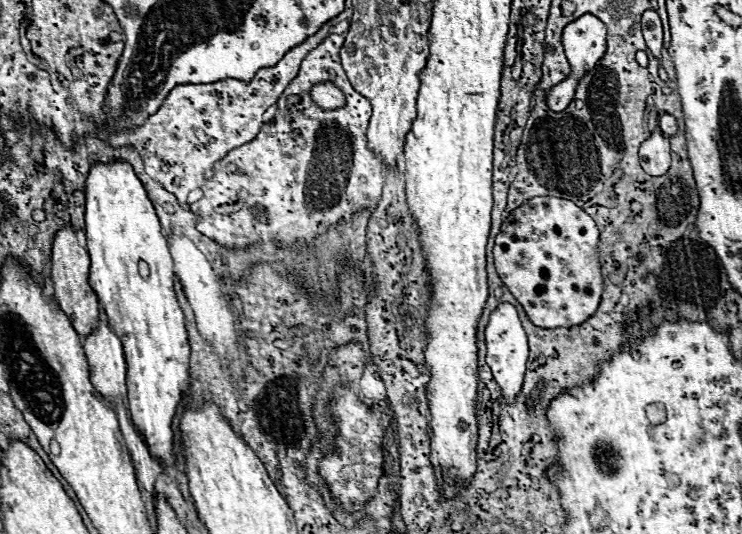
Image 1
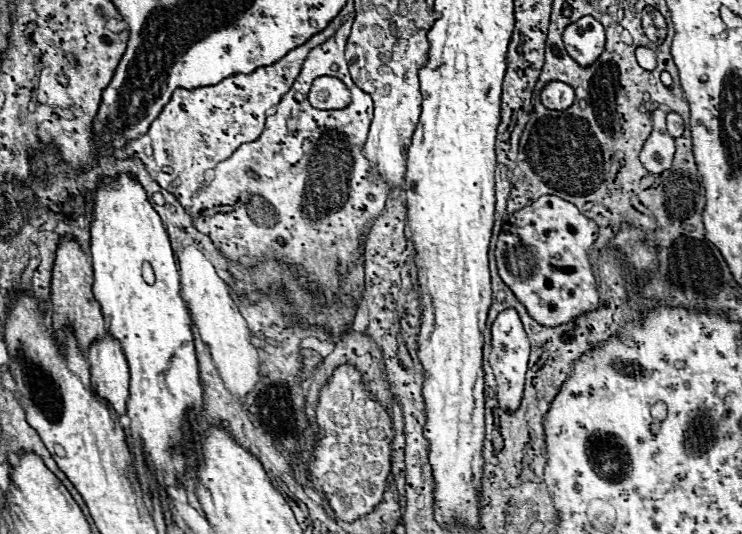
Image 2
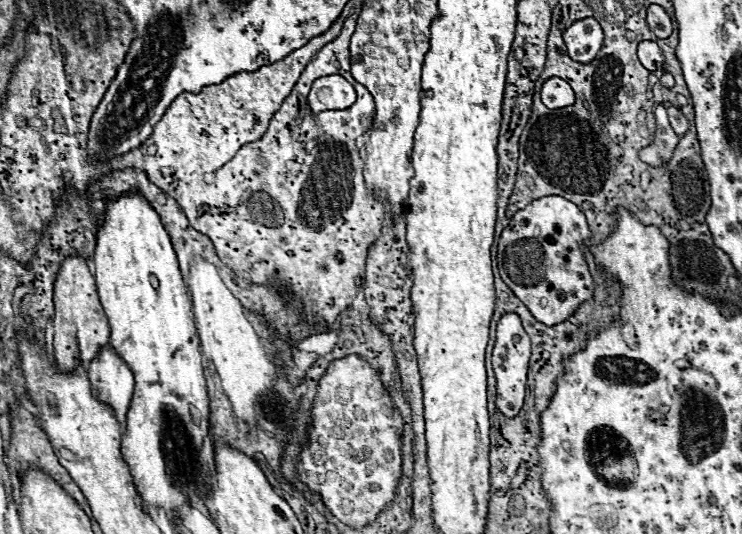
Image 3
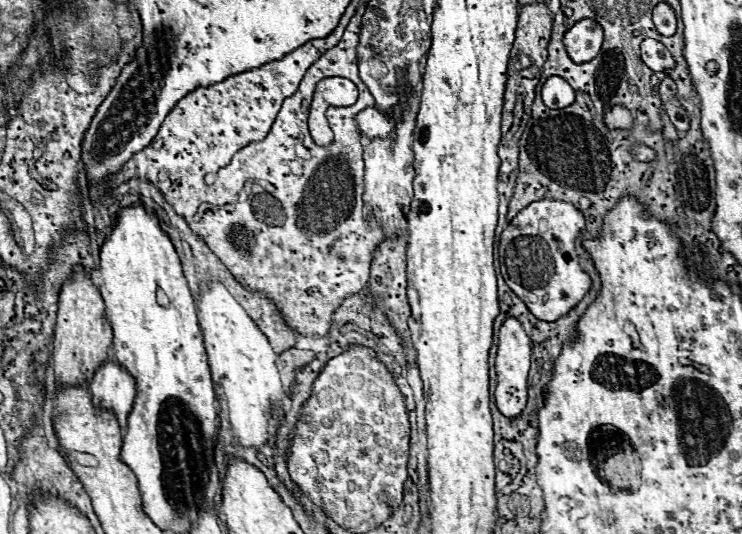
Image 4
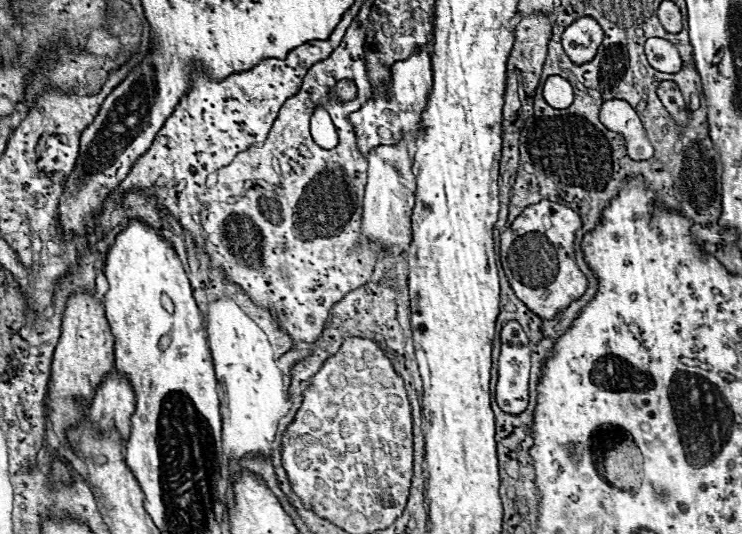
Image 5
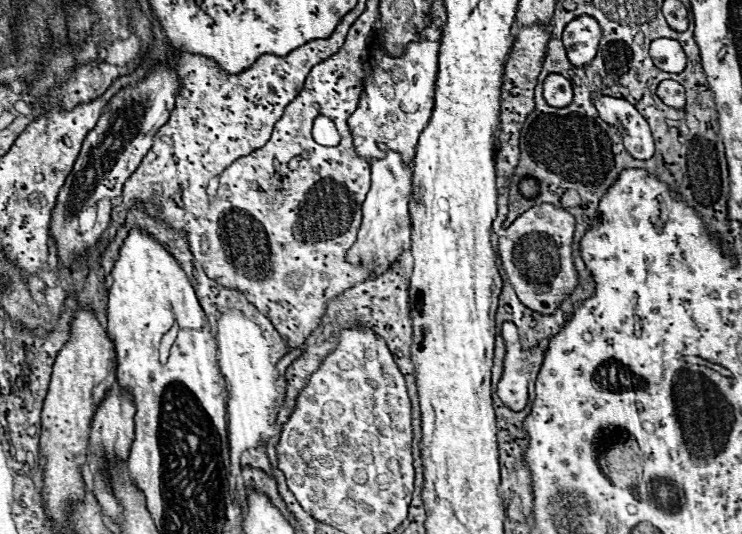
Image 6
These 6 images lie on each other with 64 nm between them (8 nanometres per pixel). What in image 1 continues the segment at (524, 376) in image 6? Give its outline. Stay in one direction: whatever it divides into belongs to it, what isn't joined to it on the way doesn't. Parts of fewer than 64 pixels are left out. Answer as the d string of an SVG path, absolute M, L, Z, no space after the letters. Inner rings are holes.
M500 304L492 316L490 316L490 322L486 326L486 348L488 348L488 354L486 354L486 362L488 366L492 368L492 374L494 374L494 380L498 382L500 390L502 390L502 398L508 402L508 404L514 404L516 396L520 394L522 390L522 380L524 380L524 372L526 372L526 362L528 362L528 340L526 340L526 334L522 330L522 324L520 324L520 318L518 318L518 312L512 304Z

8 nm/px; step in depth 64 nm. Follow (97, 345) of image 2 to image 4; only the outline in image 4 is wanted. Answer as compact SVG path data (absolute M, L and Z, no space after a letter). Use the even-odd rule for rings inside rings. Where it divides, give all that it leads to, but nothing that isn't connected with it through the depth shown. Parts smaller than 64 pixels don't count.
M108 360L96 370L90 382L90 390L92 390L94 406L98 410L112 412L122 432L126 432L126 426L128 426L126 418L132 412L134 398L136 398L134 378L114 360Z

